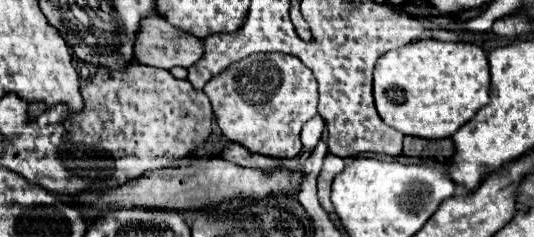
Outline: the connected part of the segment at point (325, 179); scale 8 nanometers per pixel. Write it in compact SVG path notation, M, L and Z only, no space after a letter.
M327 154L327 156L325 156L323 170L321 170L321 174L319 174L319 202L321 202L321 206L323 206L329 214L335 212L335 210L333 210L333 204L331 204L331 200L329 200L331 180L333 180L333 176L335 176L337 172L343 170L343 166L345 166L345 162L343 162L339 156Z

